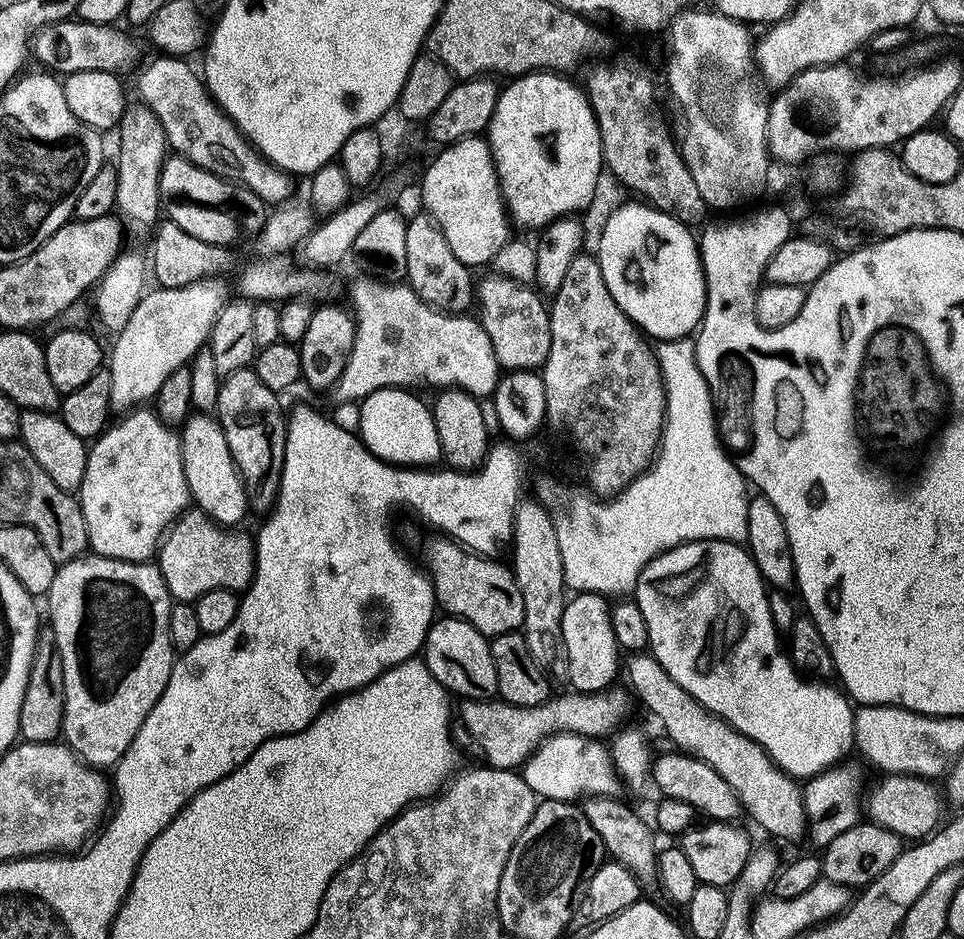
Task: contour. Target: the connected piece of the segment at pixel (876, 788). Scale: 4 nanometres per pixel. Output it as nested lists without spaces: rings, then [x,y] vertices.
[[[895,774],[885,775],[872,788],[872,793],[866,796],[866,816],[871,823],[882,826],[894,834],[898,834],[905,841],[919,842],[932,835],[937,828],[941,827],[940,815],[944,812],[946,796],[939,783],[923,776],[898,776]]]

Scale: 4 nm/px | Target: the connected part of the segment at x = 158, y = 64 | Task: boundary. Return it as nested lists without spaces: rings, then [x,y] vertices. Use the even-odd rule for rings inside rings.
[[[160,54],[155,58],[157,60],[150,61],[135,73],[136,92],[140,95],[137,96],[139,103],[158,118],[168,138],[169,149],[210,174],[243,184],[268,206],[280,206],[291,201],[293,177],[276,168],[253,148],[240,133],[240,127],[216,105],[201,73],[197,69],[195,72],[188,65],[189,61],[179,56]]]

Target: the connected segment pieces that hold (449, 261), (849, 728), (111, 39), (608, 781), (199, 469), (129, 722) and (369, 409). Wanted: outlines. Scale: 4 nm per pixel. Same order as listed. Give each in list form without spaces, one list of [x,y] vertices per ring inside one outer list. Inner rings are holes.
[[[423,210],[417,212],[417,216],[407,217],[406,283],[432,307],[453,314],[465,313],[474,302],[474,279],[468,273],[469,265],[454,258],[454,250],[450,250],[450,242],[446,242],[446,234],[442,234],[434,218]]]
[[[691,540],[658,554],[641,570],[636,583],[634,603],[638,606],[638,610],[642,610],[642,615],[646,617],[650,655],[660,663],[662,670],[666,670],[666,674],[670,674],[670,678],[674,678],[674,682],[678,682],[678,686],[682,686],[682,690],[686,690],[686,694],[694,697],[702,707],[710,710],[715,716],[722,717],[734,730],[738,730],[746,738],[753,740],[755,744],[762,745],[768,757],[783,772],[787,772],[793,778],[801,778],[800,776],[811,778],[826,768],[836,767],[847,757],[844,755],[848,751],[850,753],[853,751],[854,722],[852,717],[854,708],[849,697],[839,687],[836,687],[837,689],[831,688],[828,682],[821,682],[816,678],[808,679],[809,681],[800,680],[801,673],[782,647],[781,633],[774,626],[774,618],[770,618],[768,594],[769,589],[765,585],[762,574],[743,543],[731,540]]]
[[[79,18],[62,20],[59,24],[47,24],[32,37],[30,56],[33,61],[36,59],[40,63],[37,65],[64,76],[86,70],[122,74],[126,68],[137,67],[136,59],[140,52],[136,49],[135,42],[118,29],[119,27],[110,24],[91,24]]]
[[[559,732],[556,736],[549,736],[529,754],[527,762],[522,765],[526,786],[530,786],[537,797],[545,800],[574,802],[590,796],[615,797],[619,788],[622,788],[622,781],[616,775],[609,749],[600,744],[603,743],[599,739],[579,736],[577,732]]]
[[[192,414],[184,421],[182,431],[179,433],[180,449],[184,459],[184,473],[188,483],[189,497],[194,501],[195,507],[208,514],[211,520],[221,526],[240,526],[244,515],[249,515],[248,493],[244,490],[244,483],[240,473],[236,470],[236,463],[228,449],[226,434],[222,430],[219,419],[212,414]]]
[[[85,554],[79,560],[57,567],[46,603],[46,620],[52,623],[50,631],[62,658],[64,713],[60,730],[63,743],[84,763],[101,770],[111,769],[126,754],[134,734],[146,722],[146,714],[154,710],[154,702],[162,698],[162,690],[170,682],[174,663],[170,638],[173,598],[155,563]]]
[[[383,388],[362,400],[358,435],[371,453],[388,464],[401,467],[431,467],[441,459],[442,448],[433,420],[431,407],[424,404],[413,391]]]

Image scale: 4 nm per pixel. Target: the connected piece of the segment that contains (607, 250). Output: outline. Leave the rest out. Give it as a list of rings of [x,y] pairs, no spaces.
[[[647,202],[636,203],[640,204],[624,204],[614,209],[600,232],[598,259],[606,290],[610,290],[614,302],[618,302],[618,306],[645,337],[656,342],[691,337],[699,329],[708,297],[697,237],[693,229],[678,218]]]

